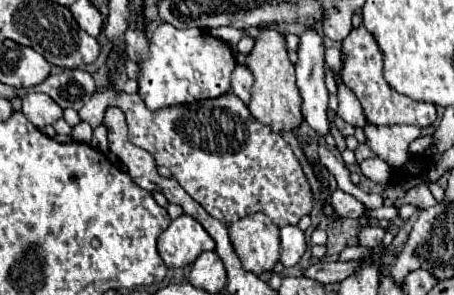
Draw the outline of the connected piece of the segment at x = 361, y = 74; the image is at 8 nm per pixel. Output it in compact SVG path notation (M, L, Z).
M354 28L350 36L342 42L342 52L346 52L346 62L342 70L344 84L356 94L360 100L368 124L374 126L392 126L392 124L414 124L420 128L428 128L436 120L436 106L426 102L416 102L400 92L396 92L382 76L382 54L374 36L364 28Z

